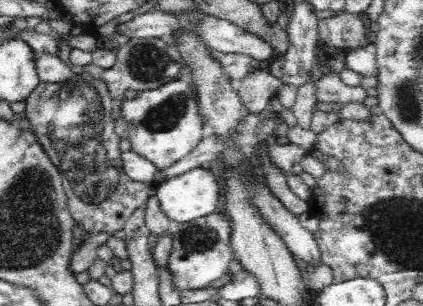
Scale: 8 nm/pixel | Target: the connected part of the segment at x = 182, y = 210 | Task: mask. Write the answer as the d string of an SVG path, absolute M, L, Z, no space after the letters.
M202 167L193 168L185 174L156 183L153 189L160 201L160 208L173 222L190 222L216 212L218 198L224 194L218 176Z

